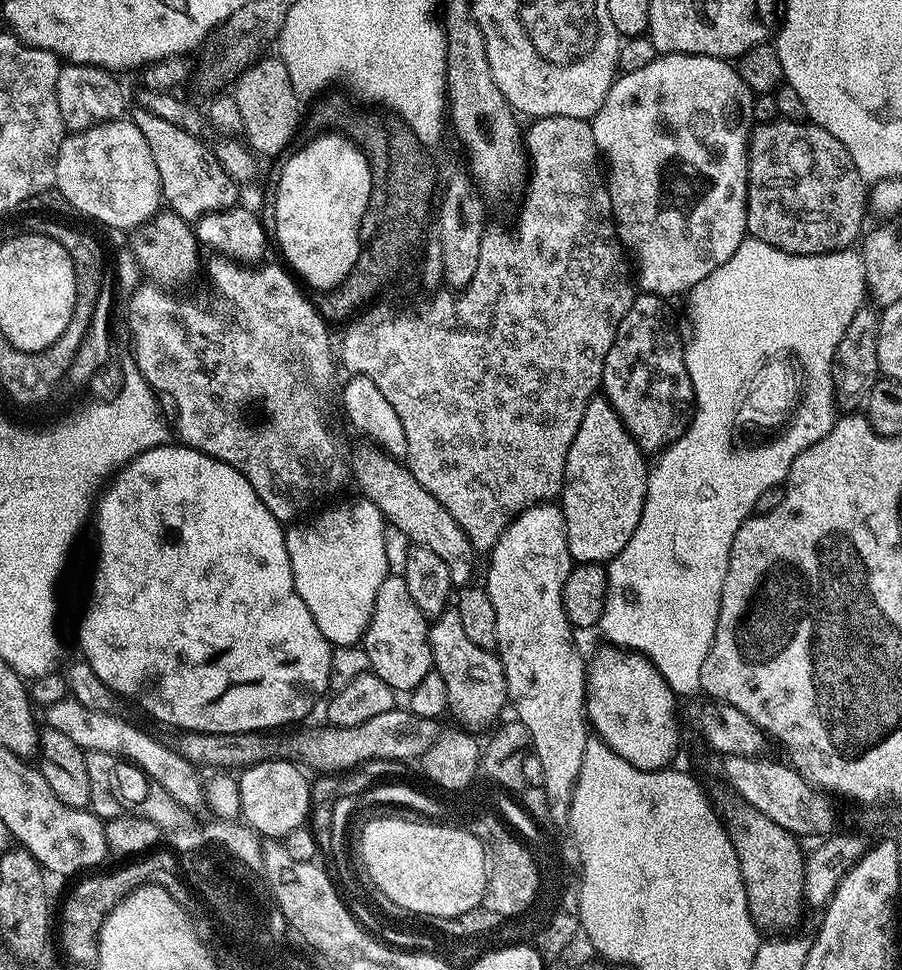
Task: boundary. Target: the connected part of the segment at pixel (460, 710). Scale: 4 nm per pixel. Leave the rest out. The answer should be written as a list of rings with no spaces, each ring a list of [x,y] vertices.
[[[445,610],[431,621],[428,641],[432,647],[434,670],[446,681],[451,715],[456,715],[465,729],[486,727],[503,710],[504,704],[506,708],[509,703],[504,667],[499,656],[495,651],[474,646],[474,642],[466,638],[466,630],[455,610]]]

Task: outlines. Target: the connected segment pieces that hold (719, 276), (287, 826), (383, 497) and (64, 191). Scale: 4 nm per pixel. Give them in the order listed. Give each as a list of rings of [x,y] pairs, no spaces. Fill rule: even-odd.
[[[746,238],[740,243],[738,250],[734,250],[734,254],[730,258],[726,258],[726,262],[722,262],[722,266],[718,266],[718,270],[714,270],[714,274],[702,278],[702,282],[694,285],[692,291],[687,293],[686,300],[688,300],[688,320],[692,323],[692,337],[689,340],[687,337],[684,361],[696,395],[692,423],[689,424],[683,436],[679,436],[675,442],[669,444],[663,452],[659,453],[657,460],[660,461],[654,464],[654,467],[649,471],[648,493],[644,499],[640,525],[634,530],[630,542],[626,542],[624,549],[607,565],[608,600],[604,604],[604,613],[598,625],[599,631],[604,631],[604,636],[608,639],[605,641],[611,645],[621,646],[626,650],[647,656],[653,666],[660,671],[662,678],[666,678],[668,685],[680,698],[697,695],[700,692],[702,662],[706,662],[706,654],[710,654],[710,646],[714,642],[716,623],[720,613],[722,586],[726,578],[730,546],[734,542],[734,534],[738,534],[742,522],[753,515],[759,496],[765,490],[783,485],[788,479],[788,471],[794,458],[798,458],[798,454],[802,450],[806,450],[811,444],[823,438],[838,419],[838,409],[832,395],[832,359],[836,353],[837,342],[842,338],[842,334],[846,334],[846,326],[850,326],[850,318],[854,318],[854,314],[858,314],[858,310],[865,303],[864,264],[860,261],[859,251],[856,250],[827,252],[817,256],[795,256],[789,252],[778,250],[761,240]],[[768,348],[792,348],[792,352],[796,352],[796,356],[800,356],[800,364],[804,364],[804,369],[808,373],[805,381],[808,388],[804,389],[803,404],[800,404],[800,416],[796,416],[796,424],[792,424],[792,428],[788,429],[788,436],[777,440],[776,444],[772,444],[772,448],[756,448],[756,452],[732,452],[732,444],[728,444],[728,424],[732,424],[732,412],[736,412],[736,400],[740,400],[740,392],[744,392],[744,384],[748,384],[748,380],[760,380],[760,376],[764,376],[764,372],[760,372],[760,368],[764,368],[764,364],[768,364]]]
[[[287,758],[264,760],[239,773],[240,816],[253,832],[264,838],[283,838],[309,819],[312,807],[309,777],[299,763]]]
[[[372,446],[369,449],[368,460],[356,460],[353,464],[351,461],[350,464],[351,475],[352,472],[356,475],[356,484],[360,487],[359,495],[374,502],[385,521],[391,527],[402,530],[402,534],[406,534],[408,541],[415,547],[434,550],[434,554],[438,554],[438,558],[446,562],[453,585],[467,585],[471,581],[468,579],[472,576],[472,556],[474,557],[468,535],[461,530],[458,522],[454,522],[454,518],[450,518],[446,506],[442,506],[438,498],[434,498],[434,494],[430,494],[430,490],[426,490],[426,486],[422,486],[418,478],[414,478],[407,463],[389,456],[382,448]]]
[[[121,118],[118,120],[107,120],[105,124],[95,124],[92,128],[87,128],[81,132],[73,132],[65,135],[62,146],[58,150],[58,162],[56,163],[56,183],[55,191],[60,191],[60,196],[76,212],[81,212],[84,216],[89,216],[92,220],[97,220],[100,224],[105,224],[108,228],[136,228],[148,223],[156,215],[162,204],[162,193],[160,190],[160,179],[158,178],[158,166],[154,166],[154,154],[150,154],[150,146],[146,146],[146,138],[142,130],[133,124],[131,119]]]

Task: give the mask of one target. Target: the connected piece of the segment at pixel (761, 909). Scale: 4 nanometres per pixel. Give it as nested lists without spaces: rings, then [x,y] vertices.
[[[732,798],[732,801],[722,808],[722,819],[724,829],[728,831],[728,837],[734,846],[734,854],[738,858],[752,921],[765,933],[787,933],[784,931],[799,922],[800,911],[806,908],[804,899],[806,852],[805,849],[800,849],[801,841],[793,833],[778,826],[778,822],[766,818],[762,810],[750,806],[739,798]]]

